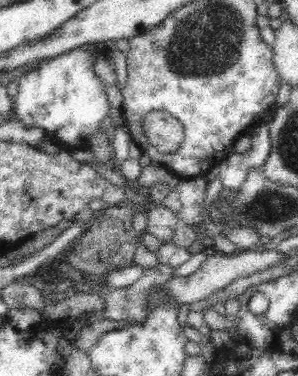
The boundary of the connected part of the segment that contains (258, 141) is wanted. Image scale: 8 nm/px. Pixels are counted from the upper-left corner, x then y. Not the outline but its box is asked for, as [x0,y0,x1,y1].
[218,124,270,190]

